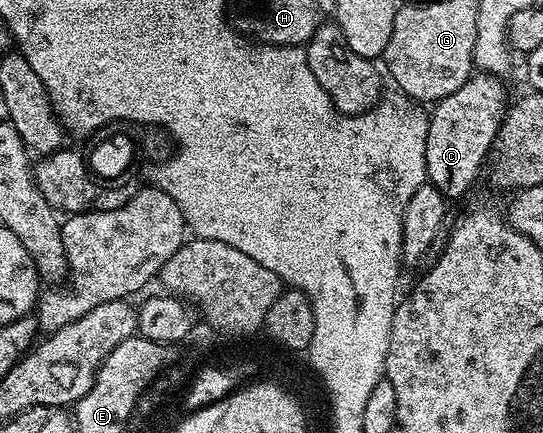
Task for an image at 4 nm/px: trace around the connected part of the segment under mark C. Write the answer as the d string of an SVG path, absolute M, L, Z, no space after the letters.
M476 73L468 82L461 84L457 92L434 103L427 119L427 139L425 140L425 162L427 164L427 182L442 192L448 200L459 198L479 178L483 170L483 161L489 158L499 136L499 127L509 106L509 98L503 95L499 87L500 79L493 74Z

